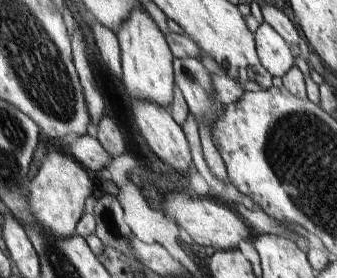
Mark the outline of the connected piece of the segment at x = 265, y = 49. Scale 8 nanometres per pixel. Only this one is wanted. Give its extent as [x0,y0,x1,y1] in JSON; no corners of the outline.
[254,23,295,78]

